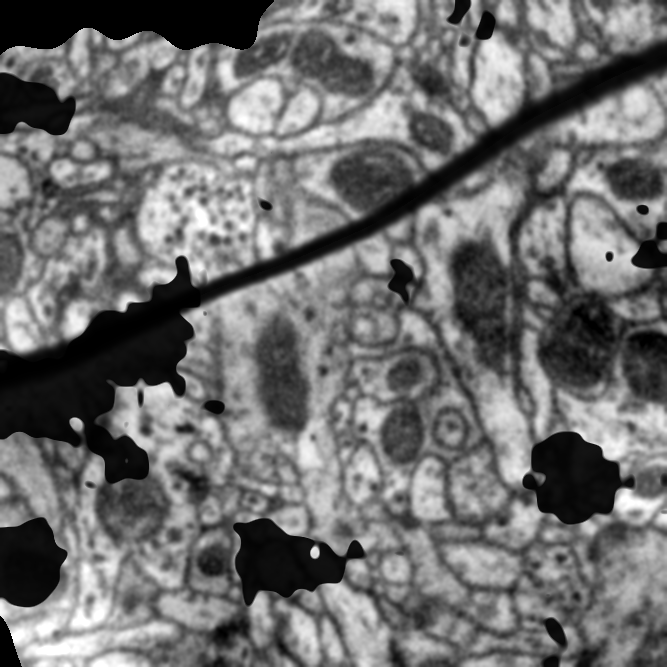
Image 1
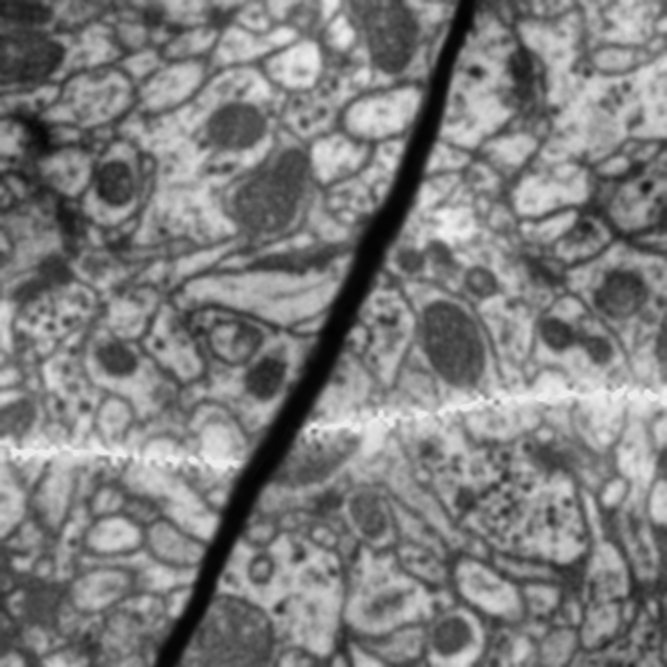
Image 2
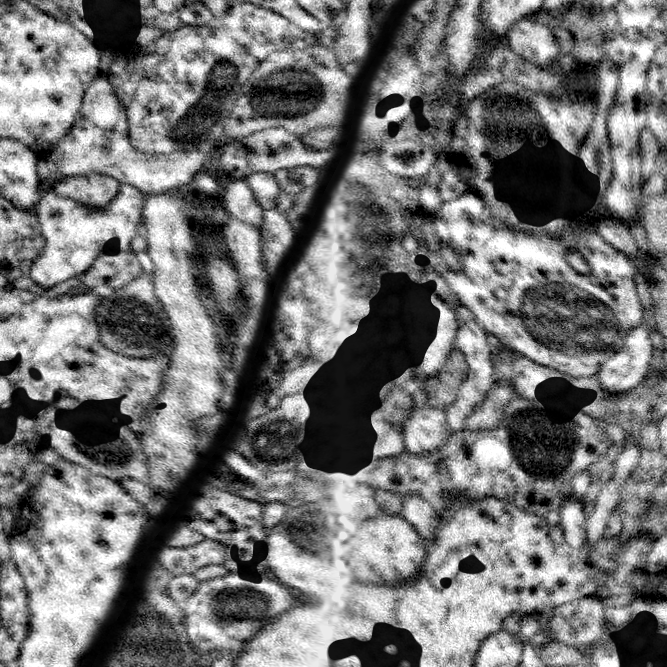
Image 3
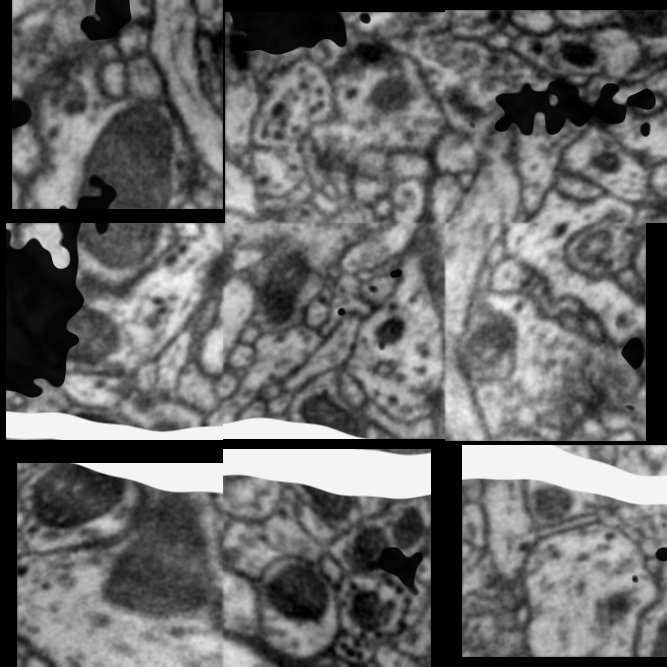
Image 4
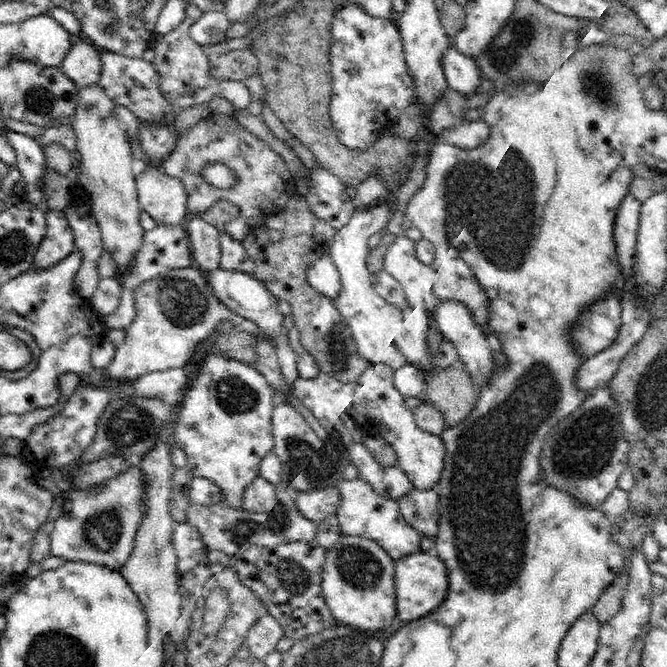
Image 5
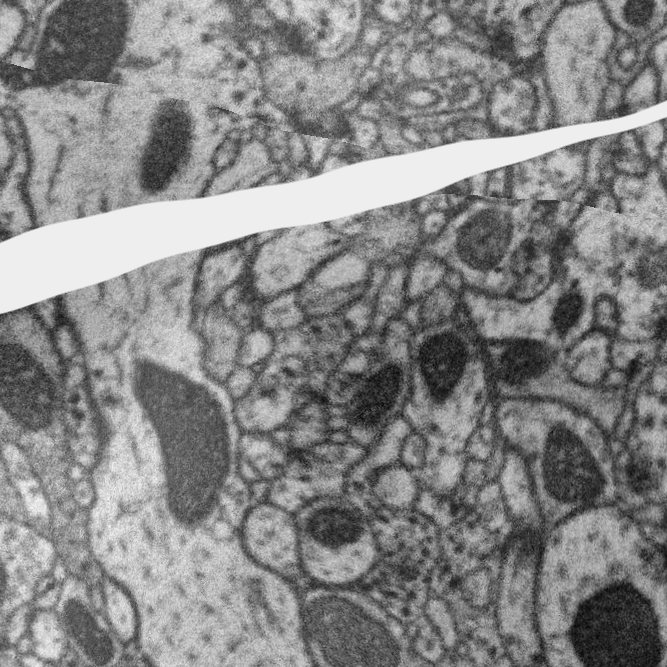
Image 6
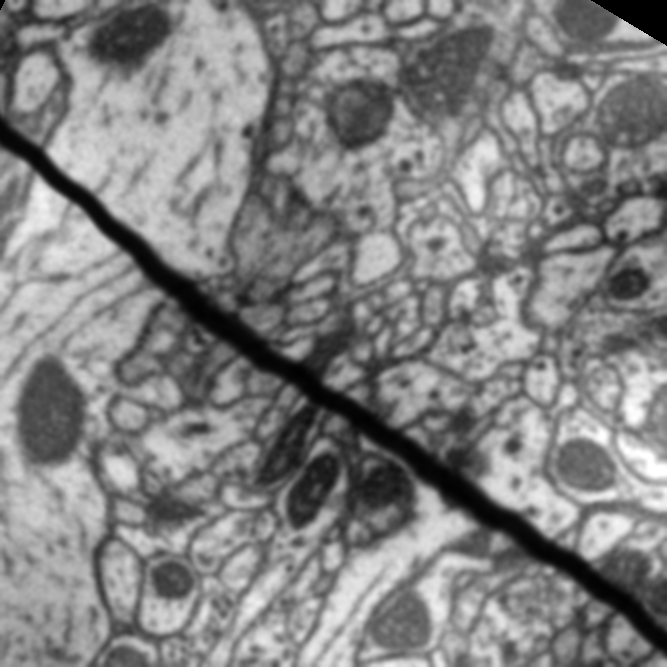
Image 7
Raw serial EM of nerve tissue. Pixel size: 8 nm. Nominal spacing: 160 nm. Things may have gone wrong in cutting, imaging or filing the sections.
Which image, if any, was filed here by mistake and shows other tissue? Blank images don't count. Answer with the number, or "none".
none

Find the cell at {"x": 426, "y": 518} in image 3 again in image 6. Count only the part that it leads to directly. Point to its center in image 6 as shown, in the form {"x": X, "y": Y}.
{"x": 259, "y": 458}

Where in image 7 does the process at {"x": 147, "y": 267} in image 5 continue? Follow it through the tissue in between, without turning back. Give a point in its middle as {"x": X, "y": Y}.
{"x": 475, "y": 353}

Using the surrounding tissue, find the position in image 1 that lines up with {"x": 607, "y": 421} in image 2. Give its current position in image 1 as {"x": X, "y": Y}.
{"x": 248, "y": 92}

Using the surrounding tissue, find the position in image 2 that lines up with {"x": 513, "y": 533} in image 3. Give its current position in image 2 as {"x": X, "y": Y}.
{"x": 47, "y": 608}

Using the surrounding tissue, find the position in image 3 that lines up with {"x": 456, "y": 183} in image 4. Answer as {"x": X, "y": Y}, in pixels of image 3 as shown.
{"x": 212, "y": 169}

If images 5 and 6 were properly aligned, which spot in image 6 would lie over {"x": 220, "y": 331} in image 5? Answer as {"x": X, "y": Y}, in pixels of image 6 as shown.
{"x": 451, "y": 274}

